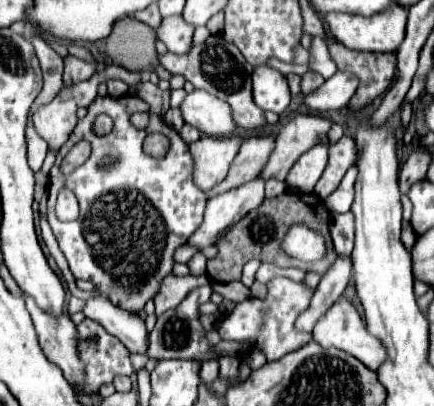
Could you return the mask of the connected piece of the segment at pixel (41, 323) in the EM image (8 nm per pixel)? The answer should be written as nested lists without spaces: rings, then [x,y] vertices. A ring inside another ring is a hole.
[[[25,297],[25,305],[33,317],[45,357],[63,371],[73,389],[79,389],[83,385],[83,361],[79,359],[79,351],[75,347],[75,323],[67,315],[59,319],[45,315],[31,297]]]

